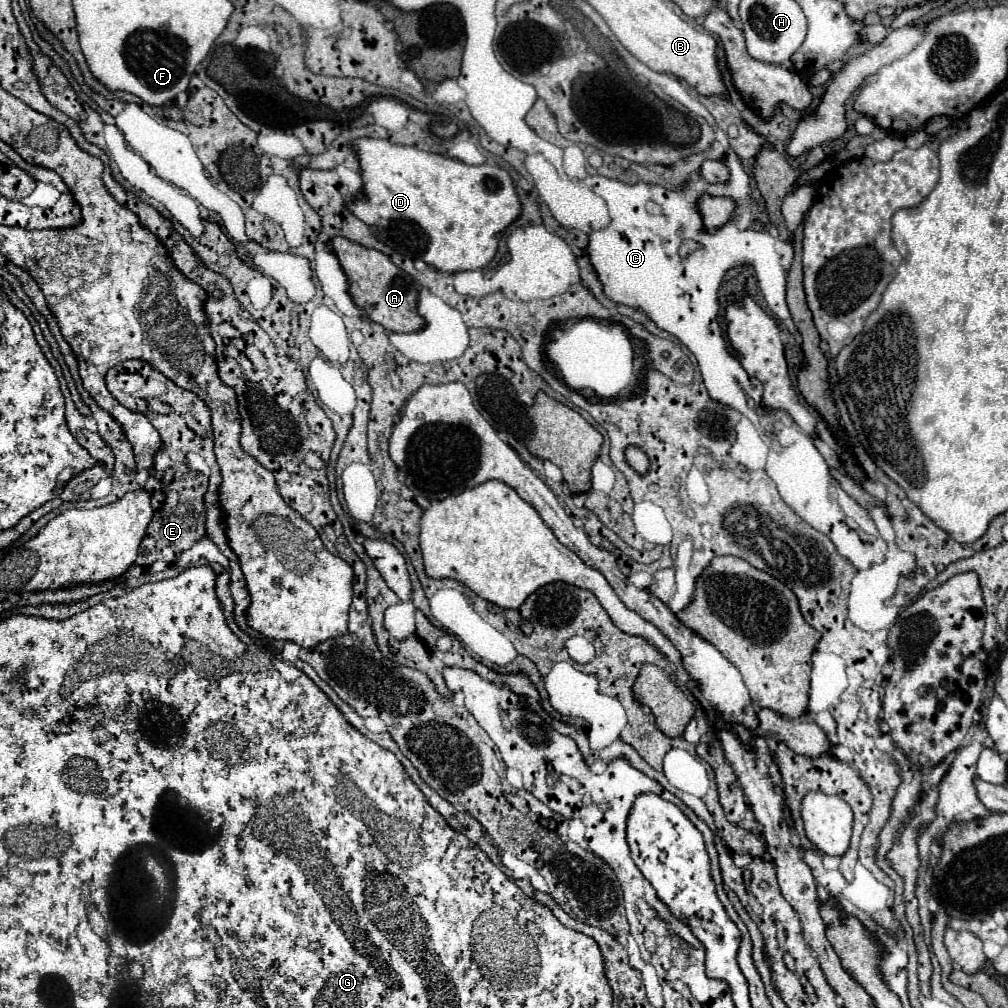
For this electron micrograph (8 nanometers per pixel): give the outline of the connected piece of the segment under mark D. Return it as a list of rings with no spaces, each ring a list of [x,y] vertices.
[[[371,137],[355,139],[353,149],[361,159],[365,201],[357,199],[349,203],[347,209],[371,225],[377,237],[391,249],[411,259],[419,257],[439,271],[457,273],[489,265],[497,253],[499,235],[521,215],[521,201],[515,191],[515,183],[509,171],[499,165],[485,163],[475,167],[457,159],[421,151],[417,147],[401,147]]]

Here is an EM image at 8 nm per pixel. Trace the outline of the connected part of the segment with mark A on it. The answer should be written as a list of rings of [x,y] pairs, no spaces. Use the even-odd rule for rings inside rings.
[[[341,237],[333,239],[331,243],[335,249],[335,255],[339,257],[343,271],[349,277],[349,293],[353,295],[355,303],[367,311],[371,321],[375,321],[395,333],[413,333],[413,331],[423,329],[425,321],[417,313],[419,289],[409,273],[395,267],[393,261],[381,251],[367,249],[359,243],[353,243],[353,241],[347,241]]]

